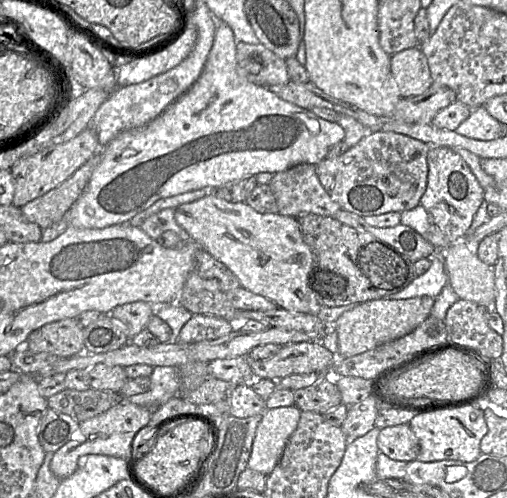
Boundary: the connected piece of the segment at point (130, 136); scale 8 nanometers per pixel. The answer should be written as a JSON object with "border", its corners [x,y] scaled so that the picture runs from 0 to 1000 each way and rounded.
{"border":[[[430,46],[420,92],[402,137],[385,167],[306,239],[276,257],[239,265],[209,293],[197,299],[197,325],[185,339],[170,378],[132,424],[120,446],[107,452],[116,452],[122,456],[124,464],[132,452],[150,458],[197,460],[229,450],[252,448],[268,430],[290,420],[316,400],[404,376],[430,378],[448,367],[473,361],[487,353],[507,351],[517,345],[542,349],[588,329],[623,331],[645,313],[645,307],[655,293],[677,283],[680,263],[665,245],[639,241],[615,227],[613,221],[566,205],[529,177],[495,167],[479,151],[473,151],[467,133],[465,88],[467,82],[458,58],[444,46]]]}

